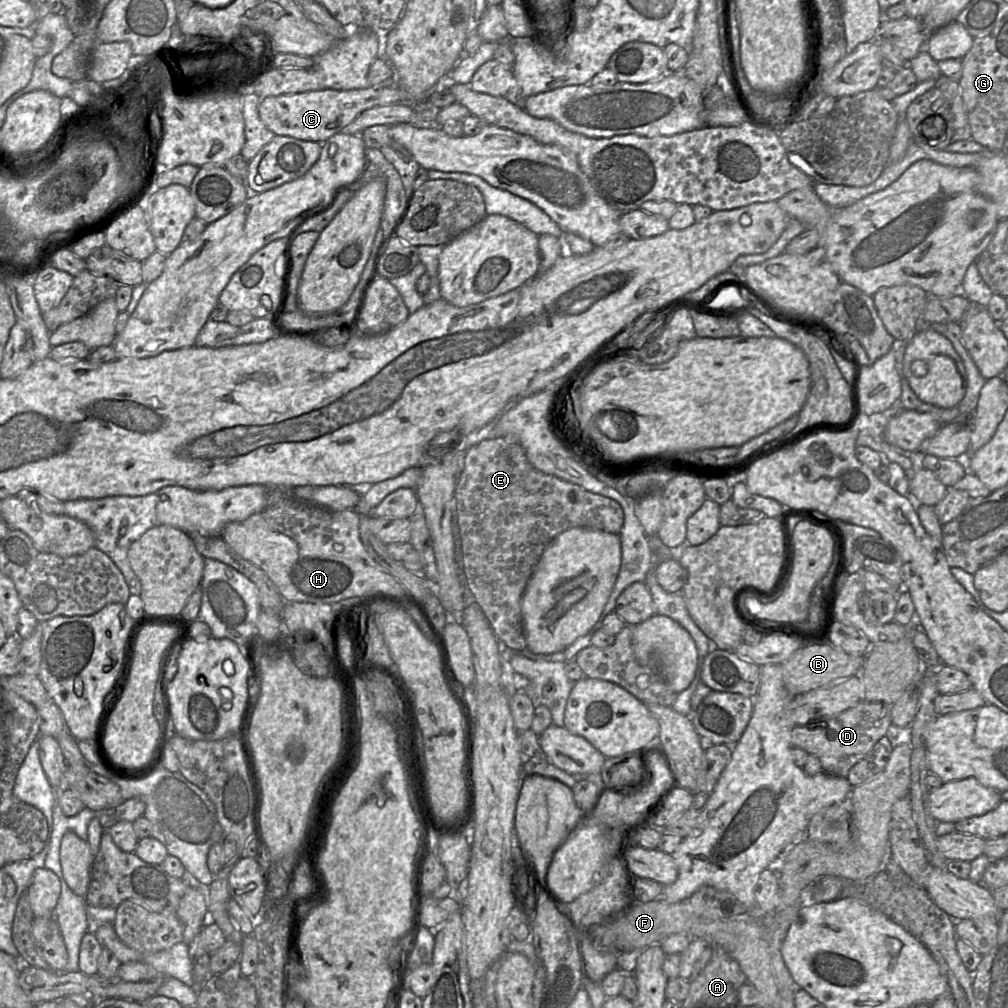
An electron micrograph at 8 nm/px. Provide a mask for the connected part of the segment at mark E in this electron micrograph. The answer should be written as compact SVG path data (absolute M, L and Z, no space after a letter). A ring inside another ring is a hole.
M516 437L482 439L469 448L454 497L461 537L463 570L469 589L498 640L513 650L527 648L521 597L549 542L563 531L575 527L619 534L624 522L622 507L615 500L591 493L579 485L537 470L529 462Z

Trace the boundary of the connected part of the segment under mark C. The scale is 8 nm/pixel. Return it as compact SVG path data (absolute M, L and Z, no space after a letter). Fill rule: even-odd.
M399 86L367 87L364 89L321 89L297 94L269 96L261 100L259 118L275 135L290 136L303 141L324 143L340 132L361 112L374 106L408 102Z

